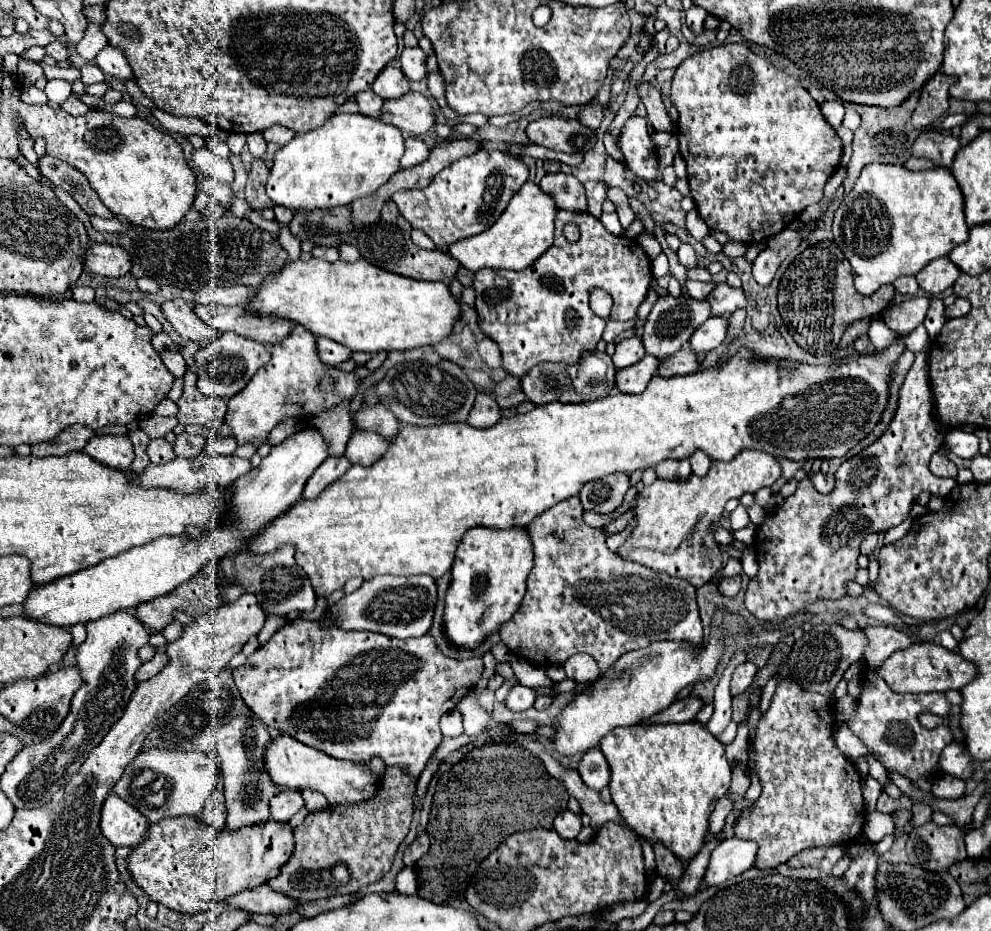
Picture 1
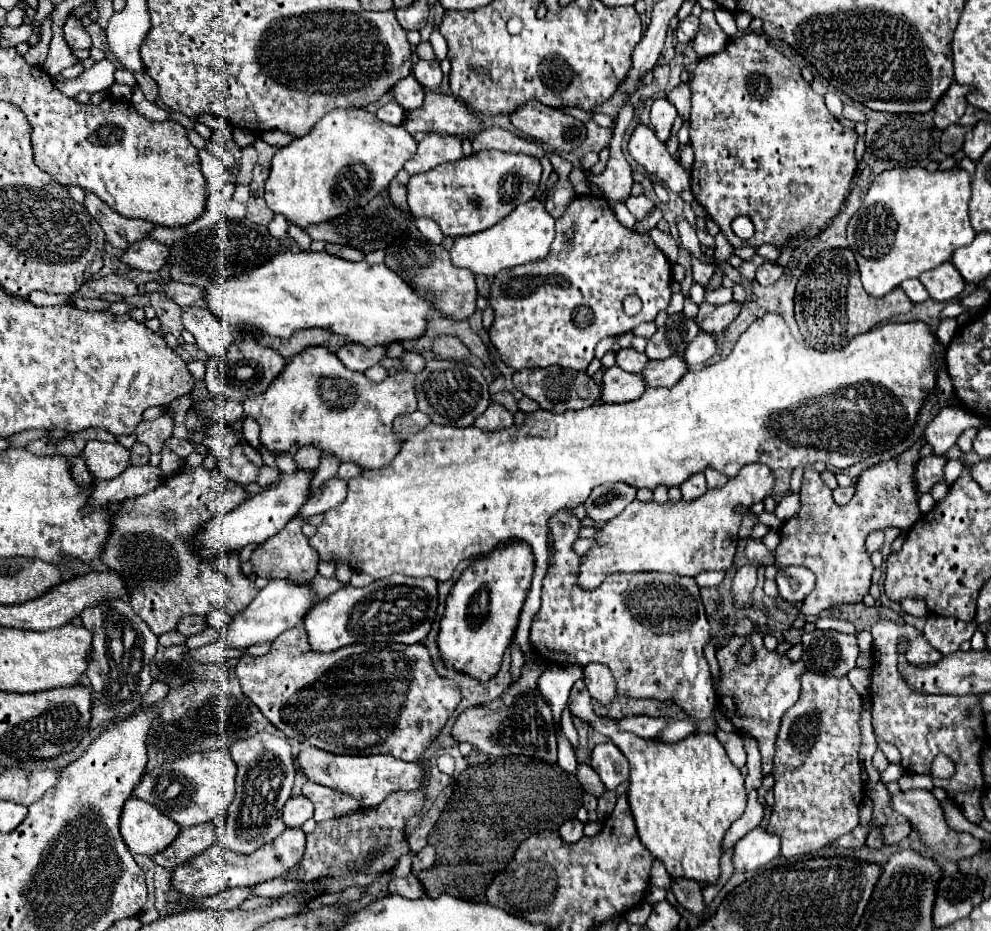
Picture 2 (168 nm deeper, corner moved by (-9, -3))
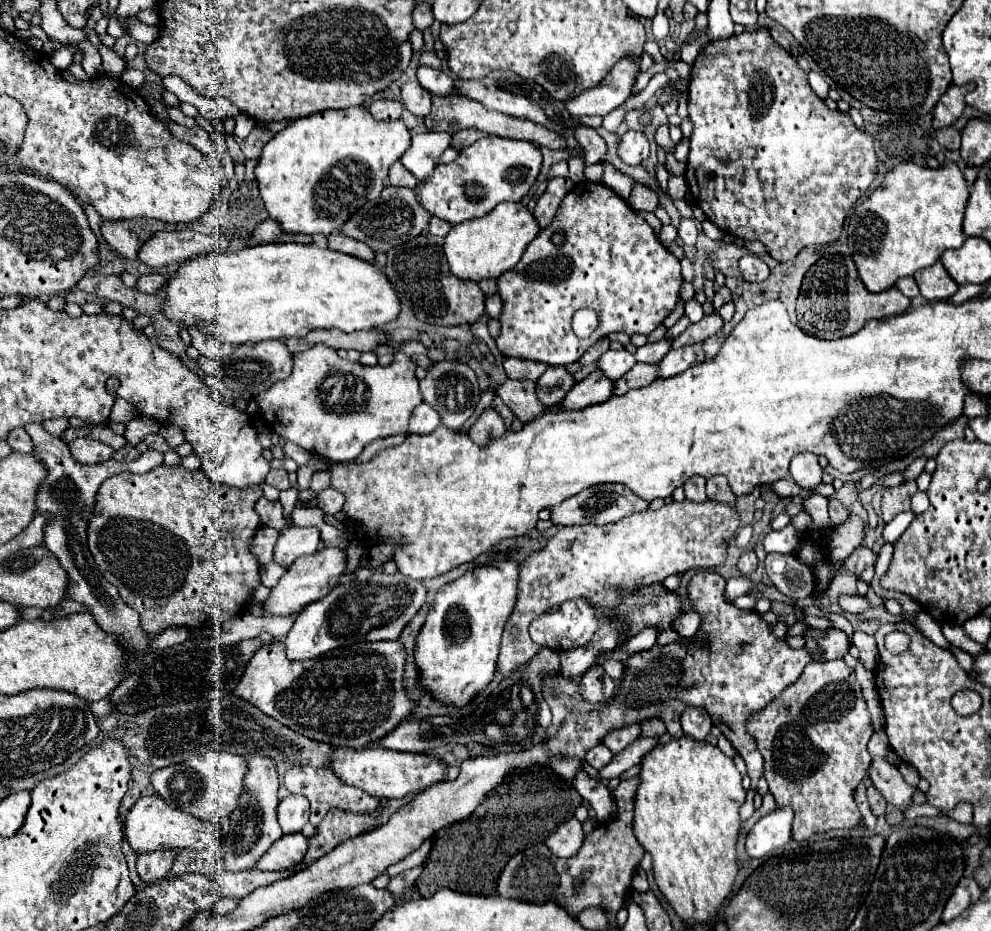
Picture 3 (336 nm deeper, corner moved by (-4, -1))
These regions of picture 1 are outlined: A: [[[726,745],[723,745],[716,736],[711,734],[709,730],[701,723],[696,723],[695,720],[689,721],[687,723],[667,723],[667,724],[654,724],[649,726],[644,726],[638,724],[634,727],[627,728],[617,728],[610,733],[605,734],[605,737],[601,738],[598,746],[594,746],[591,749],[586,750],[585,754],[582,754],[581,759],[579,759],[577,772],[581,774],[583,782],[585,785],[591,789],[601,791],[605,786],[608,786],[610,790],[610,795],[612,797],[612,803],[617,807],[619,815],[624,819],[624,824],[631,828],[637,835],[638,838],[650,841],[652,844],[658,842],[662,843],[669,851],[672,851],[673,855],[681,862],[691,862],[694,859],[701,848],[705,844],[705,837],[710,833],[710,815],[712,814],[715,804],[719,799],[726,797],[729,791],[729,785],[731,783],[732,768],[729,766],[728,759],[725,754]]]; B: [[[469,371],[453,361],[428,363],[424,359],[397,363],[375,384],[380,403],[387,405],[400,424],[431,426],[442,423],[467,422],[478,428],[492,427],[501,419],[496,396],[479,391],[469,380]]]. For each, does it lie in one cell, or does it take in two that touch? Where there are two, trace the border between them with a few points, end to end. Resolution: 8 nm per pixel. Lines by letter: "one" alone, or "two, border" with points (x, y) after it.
A: two, border (598, 746), (610, 768), (608, 785)
B: two, border (479, 391), (474, 398), (472, 407), (465, 419), (466, 421)

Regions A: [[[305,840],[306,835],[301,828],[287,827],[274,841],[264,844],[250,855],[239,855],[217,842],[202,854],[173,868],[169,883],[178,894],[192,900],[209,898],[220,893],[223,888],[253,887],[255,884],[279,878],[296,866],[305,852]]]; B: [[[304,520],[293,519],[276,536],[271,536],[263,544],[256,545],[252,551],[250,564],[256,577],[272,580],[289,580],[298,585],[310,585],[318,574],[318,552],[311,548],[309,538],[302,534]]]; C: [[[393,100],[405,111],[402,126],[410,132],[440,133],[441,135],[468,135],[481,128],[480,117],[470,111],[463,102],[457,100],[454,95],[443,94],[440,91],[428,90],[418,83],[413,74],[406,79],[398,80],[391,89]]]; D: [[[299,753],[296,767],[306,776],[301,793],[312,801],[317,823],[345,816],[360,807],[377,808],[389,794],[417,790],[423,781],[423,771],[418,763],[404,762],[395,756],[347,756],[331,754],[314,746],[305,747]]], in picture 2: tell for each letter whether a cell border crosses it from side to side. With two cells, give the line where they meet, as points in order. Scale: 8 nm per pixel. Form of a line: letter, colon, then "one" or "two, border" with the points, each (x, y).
A: one
B: one
C: two, border (425, 91), (421, 105), (405, 111)
D: two, border (306, 781), (309, 780), (344, 791), (354, 797), (360, 806)

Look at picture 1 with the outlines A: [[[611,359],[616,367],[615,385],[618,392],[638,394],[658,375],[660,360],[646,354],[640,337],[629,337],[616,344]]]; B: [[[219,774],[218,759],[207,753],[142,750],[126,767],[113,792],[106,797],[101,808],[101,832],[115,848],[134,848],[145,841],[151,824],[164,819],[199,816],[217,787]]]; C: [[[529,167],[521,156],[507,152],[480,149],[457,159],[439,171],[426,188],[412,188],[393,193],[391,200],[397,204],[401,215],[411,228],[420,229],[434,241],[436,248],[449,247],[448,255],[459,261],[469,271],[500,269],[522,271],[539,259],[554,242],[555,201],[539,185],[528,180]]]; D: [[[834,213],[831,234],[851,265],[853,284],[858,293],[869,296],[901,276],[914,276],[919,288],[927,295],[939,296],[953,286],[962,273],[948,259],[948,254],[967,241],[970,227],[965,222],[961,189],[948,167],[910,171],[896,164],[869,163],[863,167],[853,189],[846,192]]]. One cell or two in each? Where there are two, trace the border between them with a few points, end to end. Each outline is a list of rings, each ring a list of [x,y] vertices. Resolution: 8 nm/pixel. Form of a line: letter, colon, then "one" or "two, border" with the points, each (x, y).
A: two, border (646, 355), (633, 364), (616, 370)
B: two, border (113, 792), (134, 806), (151, 823)
C: two, border (528, 180), (508, 201), (502, 213), (493, 224), (475, 235), (457, 240), (448, 246)
D: two, border (947, 256), (943, 255), (934, 258), (913, 275)

